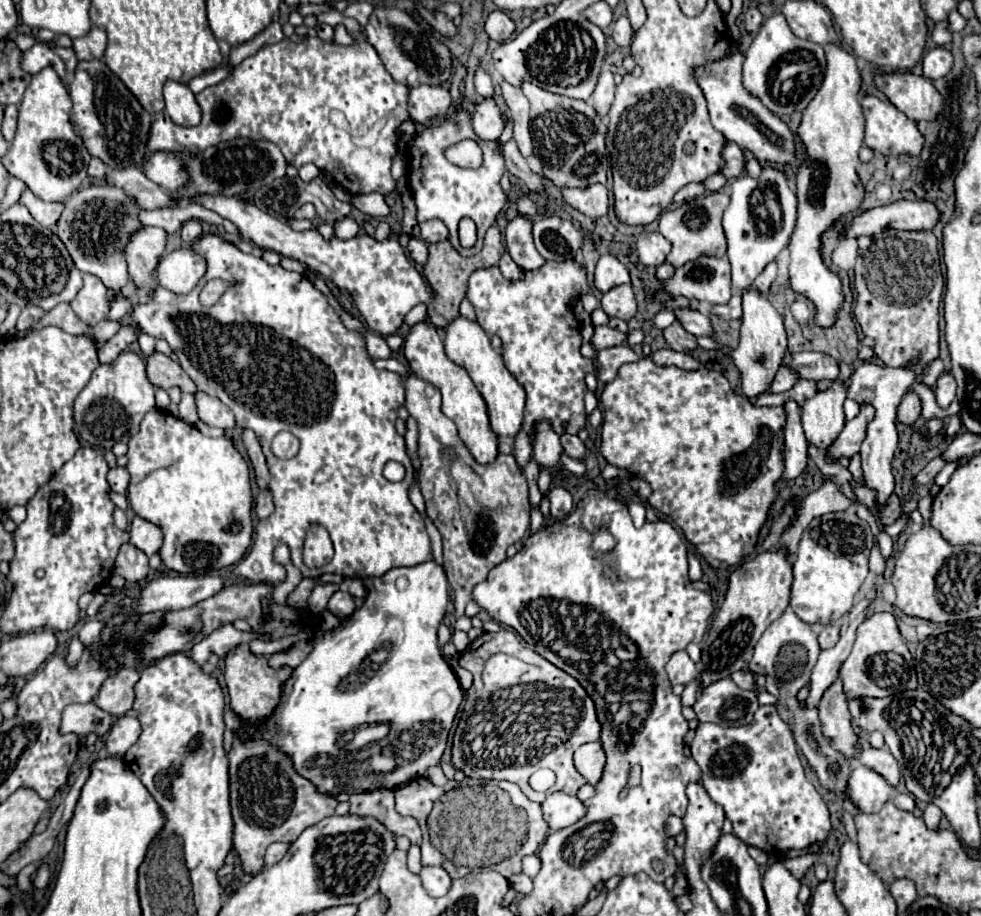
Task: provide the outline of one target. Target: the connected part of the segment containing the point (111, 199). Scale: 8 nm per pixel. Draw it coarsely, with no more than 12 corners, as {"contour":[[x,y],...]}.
{"contour":[[122,189],[72,193],[56,225],[82,273],[128,283],[124,243],[142,227]]}

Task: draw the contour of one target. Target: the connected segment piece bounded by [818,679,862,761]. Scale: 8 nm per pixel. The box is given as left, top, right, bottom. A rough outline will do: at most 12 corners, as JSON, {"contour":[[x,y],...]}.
{"contour":[[840,679],[822,695],[818,717],[830,747],[858,761]]}

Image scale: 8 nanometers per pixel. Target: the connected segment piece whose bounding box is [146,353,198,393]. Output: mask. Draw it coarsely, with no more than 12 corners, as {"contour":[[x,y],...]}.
{"contour":[[162,353],[146,357],[148,381],[160,389],[198,391]]}

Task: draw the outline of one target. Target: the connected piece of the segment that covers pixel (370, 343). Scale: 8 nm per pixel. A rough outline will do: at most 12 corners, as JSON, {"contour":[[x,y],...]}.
{"contour":[[378,333],[366,335],[366,349],[372,359],[392,355],[386,339]]}

